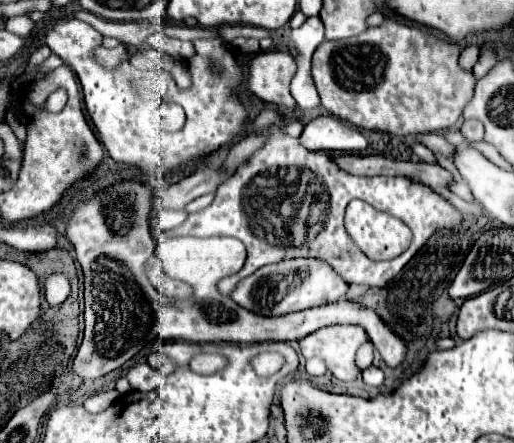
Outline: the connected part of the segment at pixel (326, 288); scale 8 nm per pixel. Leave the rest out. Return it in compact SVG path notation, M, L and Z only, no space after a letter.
M285 259L273 265L257 269L253 275L241 279L231 293L231 299L247 311L263 317L287 315L293 311L303 311L315 305L325 305L327 301L337 301L345 297L347 283L323 261L319 259Z

